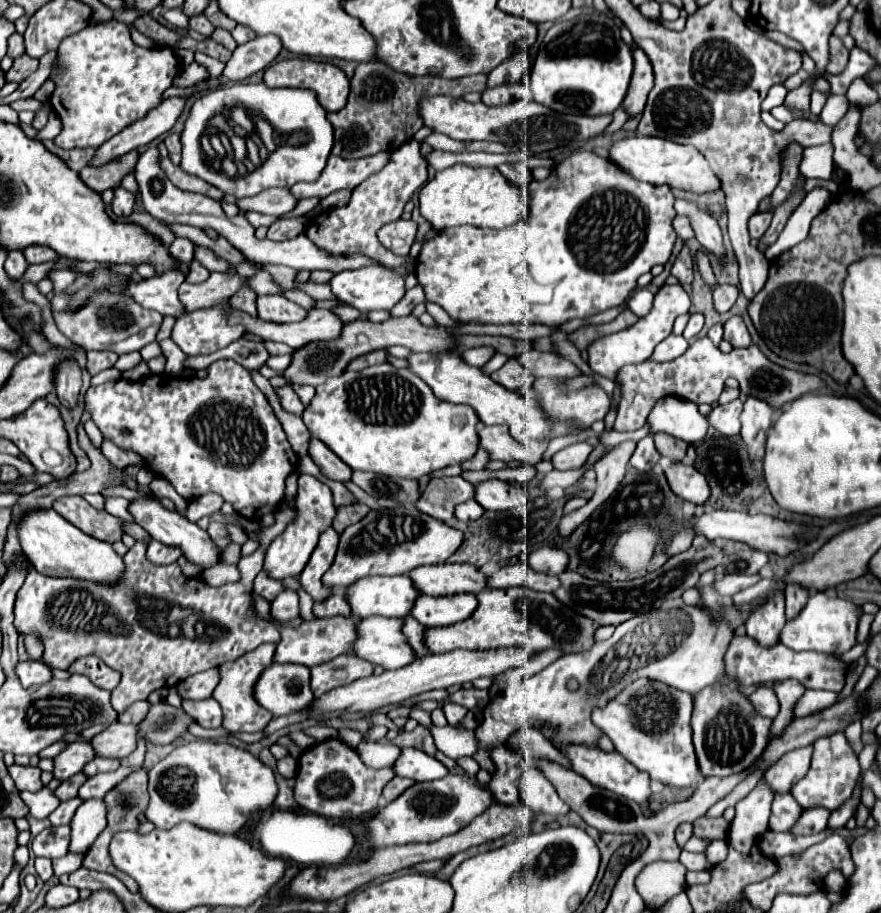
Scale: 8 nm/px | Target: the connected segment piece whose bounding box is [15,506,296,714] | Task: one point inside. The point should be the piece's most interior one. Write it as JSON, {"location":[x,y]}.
{"location":[155,626]}

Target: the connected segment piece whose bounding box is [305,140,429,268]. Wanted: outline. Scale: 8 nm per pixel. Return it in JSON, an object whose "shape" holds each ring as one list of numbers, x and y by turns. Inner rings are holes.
{"shape":[[409,140,409,144,403,144,401,148,397,148,397,152,391,152,391,160,381,172,361,182,353,190,351,202,347,206,325,210,309,218,305,234,317,248,329,252,331,256,363,254,387,268,399,268,399,266,413,268,411,256,397,256,389,252,385,246,381,246,381,242,377,240,377,230,401,218,407,200,415,194,417,188,421,188,427,182,427,178,429,178,427,162,419,154,419,142]]}

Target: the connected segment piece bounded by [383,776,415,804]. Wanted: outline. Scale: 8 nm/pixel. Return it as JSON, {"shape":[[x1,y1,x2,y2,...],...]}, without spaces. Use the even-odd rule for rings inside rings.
{"shape":[[395,776,385,788,383,788,383,804,389,804,393,802,395,798,401,796,401,792,405,792,407,788,411,788,415,780,409,780,409,778,401,778,401,776]]}

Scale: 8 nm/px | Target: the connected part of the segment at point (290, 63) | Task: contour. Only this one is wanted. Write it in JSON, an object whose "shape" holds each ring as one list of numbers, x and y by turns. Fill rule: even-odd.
{"shape":[[291,58,273,64,265,72,265,84,269,88,309,88,317,94,319,104,327,112,339,112,347,104,347,96,349,96,349,80,345,72,329,62,317,62,311,58]]}

